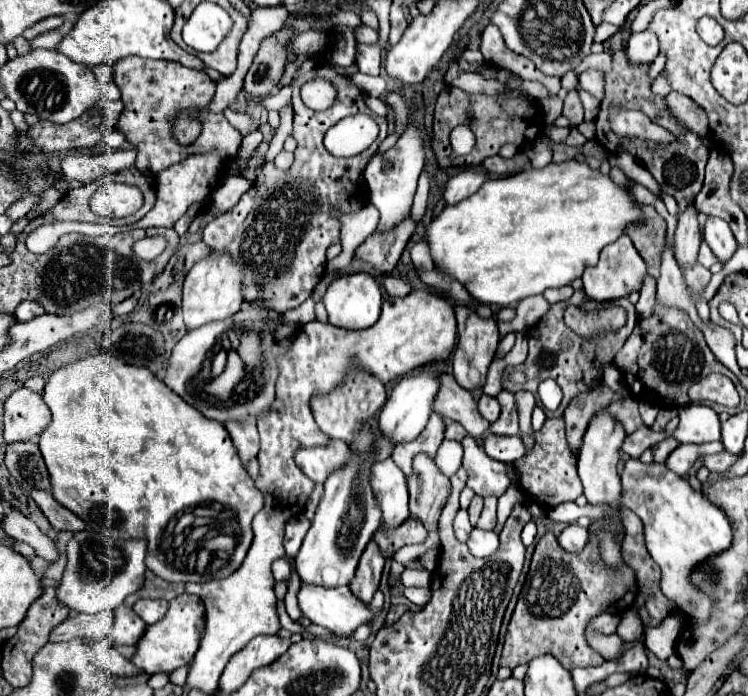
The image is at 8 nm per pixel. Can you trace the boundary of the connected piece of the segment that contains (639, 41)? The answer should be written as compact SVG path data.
M649 30L639 32L639 34L631 34L629 44L625 48L625 54L627 54L627 60L629 60L631 66L653 62L659 54L657 36L649 34Z

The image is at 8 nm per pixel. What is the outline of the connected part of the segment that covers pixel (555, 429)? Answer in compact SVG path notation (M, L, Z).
M549 418L545 420L541 430L533 430L533 450L525 458L513 462L513 466L519 472L519 484L525 492L531 494L531 498L539 506L554 507L561 502L571 502L583 494L579 476L577 476L577 456L579 450L573 450L567 444L565 434L565 420L563 418Z

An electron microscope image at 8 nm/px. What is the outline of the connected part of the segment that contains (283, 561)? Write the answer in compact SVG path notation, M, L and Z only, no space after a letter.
M281 556L281 558L277 558L277 560L273 562L273 574L275 574L277 580L289 578L289 570L291 570L291 566L289 566L287 556Z

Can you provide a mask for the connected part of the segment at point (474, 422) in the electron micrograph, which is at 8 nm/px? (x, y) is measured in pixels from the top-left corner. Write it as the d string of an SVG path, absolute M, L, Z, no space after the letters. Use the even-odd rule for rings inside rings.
M451 374L441 376L441 394L437 396L433 410L441 414L445 420L459 422L467 430L467 434L471 434L473 438L483 438L483 434L491 426L479 414L475 396L471 392L461 390L461 386L457 386Z

